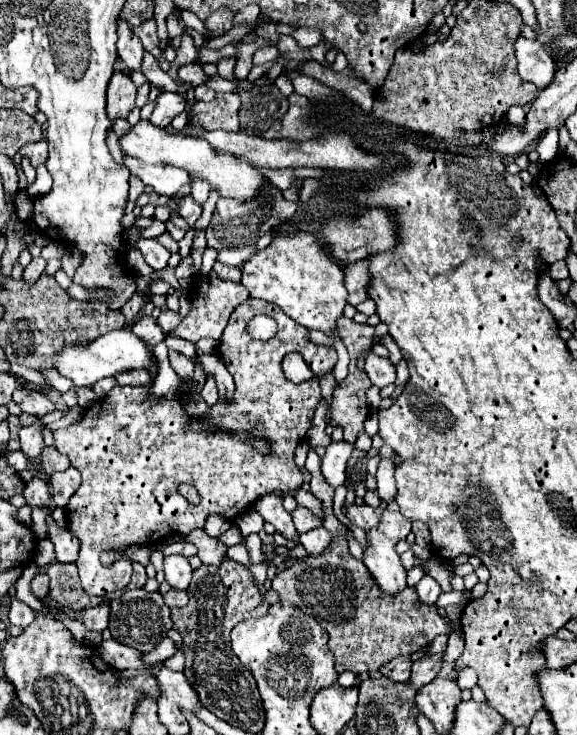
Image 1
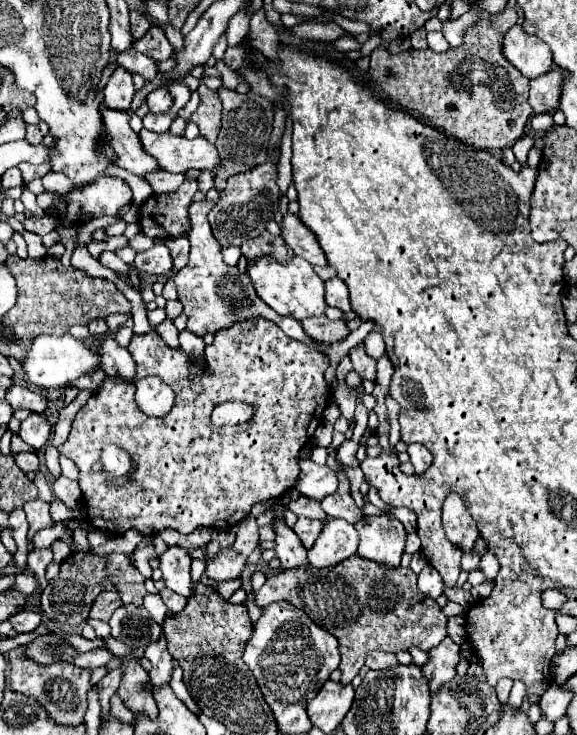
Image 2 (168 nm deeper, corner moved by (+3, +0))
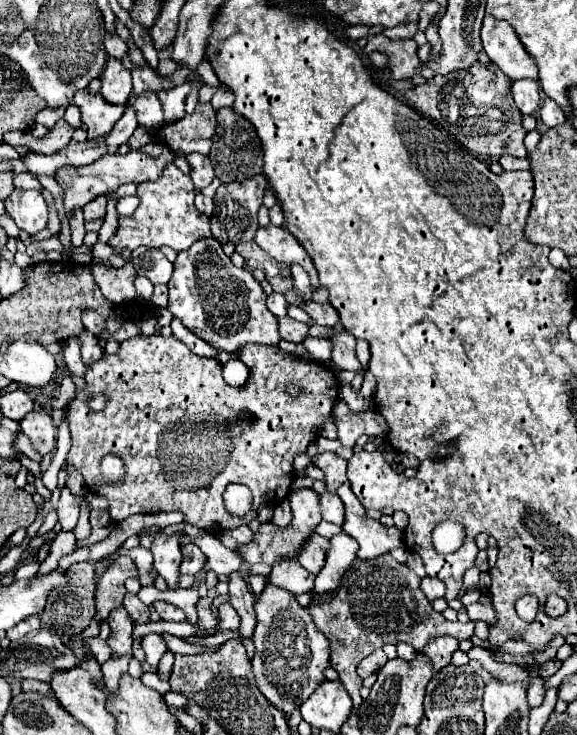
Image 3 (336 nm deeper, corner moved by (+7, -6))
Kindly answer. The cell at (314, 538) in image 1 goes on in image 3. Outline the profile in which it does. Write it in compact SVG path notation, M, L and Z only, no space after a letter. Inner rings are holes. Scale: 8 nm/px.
M344 531L334 535L330 539L326 563L320 569L320 573L316 575L314 591L320 591L320 595L334 591L340 585L340 579L346 573L346 569L356 559L356 551L358 551L358 543L350 535L346 535Z

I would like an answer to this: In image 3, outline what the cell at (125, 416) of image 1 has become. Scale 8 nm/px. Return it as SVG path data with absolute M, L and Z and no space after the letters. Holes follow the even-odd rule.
M150 335L150 337L132 337L128 341L122 341L120 343L120 351L116 355L104 355L102 361L94 363L92 367L88 367L88 373L86 373L86 383L88 387L84 391L78 391L76 393L76 399L68 403L68 421L70 421L70 431L72 431L72 447L70 447L70 453L66 457L68 463L72 463L84 477L84 481L88 483L88 487L98 493L98 495L104 495L108 499L108 513L110 513L110 519L114 523L120 523L124 519L128 519L130 515L134 513L148 513L148 515L154 515L154 513L162 513L162 511L182 511L184 513L184 523L190 523L194 527L200 527L200 529L220 529L220 531L226 531L226 529L236 529L238 525L246 525L250 523L252 519L256 519L256 509L262 505L262 503L268 503L268 505L278 505L280 501L286 499L288 491L290 491L290 485L294 481L294 467L292 467L292 461L296 455L304 453L306 447L318 437L318 431L322 427L324 421L328 421L330 417L330 411L338 399L338 379L330 373L328 367L320 367L316 363L310 363L310 361L302 361L302 359L296 359L292 357L290 353L284 353L280 351L280 347L264 347L264 345L258 345L258 343L248 343L244 347L240 347L240 351L236 351L238 357L242 357L242 361L248 365L250 369L250 375L248 375L248 381L244 387L230 387L224 379L222 379L222 365L212 359L212 357L200 357L200 355L194 355L192 351L188 351L188 347L184 347L184 343L180 343L178 339L174 337L168 337L164 339L162 335ZM288 385L298 385L300 387L300 393L296 397L292 397L286 387ZM94 393L104 393L106 395L106 409L102 411L92 411L88 401ZM192 415L216 415L216 419L220 419L220 423L228 423L228 435L232 435L232 455L228 455L228 463L224 463L224 471L220 471L220 475L216 475L216 479L212 479L212 483L202 483L202 481L194 481L194 465L178 465L178 455L176 459L172 459L172 453L168 455L162 455L162 439L160 439L160 431L164 431L164 427L168 427L168 423L176 423L176 419L192 419ZM236 415L248 415L254 419L252 421L252 427L236 427ZM104 453L114 453L118 457L122 457L122 461L126 463L126 473L124 477L118 481L118 485L114 487L106 487L106 483L102 481L102 477L98 477L98 465L100 465L100 459ZM226 483L242 483L246 485L250 491L252 491L252 511L244 517L232 517L230 513L226 513L224 509L224 503L222 503L222 493L224 493L224 487Z

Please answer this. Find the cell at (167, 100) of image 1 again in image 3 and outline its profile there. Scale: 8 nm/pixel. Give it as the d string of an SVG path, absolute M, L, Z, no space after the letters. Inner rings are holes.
M144 93L144 95L138 95L138 97L130 97L130 103L136 109L140 125L150 127L152 131L162 127L162 123L164 123L162 103L160 103L156 93Z

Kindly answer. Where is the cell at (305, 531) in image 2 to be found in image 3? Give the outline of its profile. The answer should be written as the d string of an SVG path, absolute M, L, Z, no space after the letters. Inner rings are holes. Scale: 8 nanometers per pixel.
M314 533L312 539L308 539L308 543L304 545L304 551L300 551L300 559L298 559L300 565L316 575L324 565L326 549L328 549L328 539Z

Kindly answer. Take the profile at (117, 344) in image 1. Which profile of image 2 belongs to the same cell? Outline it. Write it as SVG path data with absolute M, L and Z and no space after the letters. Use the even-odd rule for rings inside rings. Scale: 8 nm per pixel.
M40 335L32 341L32 347L26 355L24 361L20 361L28 381L32 385L40 385L46 389L54 389L54 387L64 387L68 381L78 379L80 375L86 375L90 371L94 371L100 363L100 357L96 353L96 349L90 349L88 343L74 339L70 335L62 335L62 337L50 337L50 335Z

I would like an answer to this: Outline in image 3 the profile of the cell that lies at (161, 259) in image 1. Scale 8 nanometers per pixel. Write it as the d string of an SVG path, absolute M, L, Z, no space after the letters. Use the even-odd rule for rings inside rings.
M160 249L146 251L142 257L132 259L132 265L138 275L148 277L154 285L168 283L172 277L172 271L174 271L174 265L166 259L164 253L160 253Z

